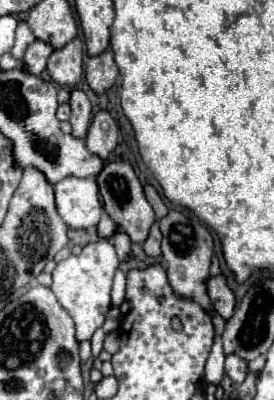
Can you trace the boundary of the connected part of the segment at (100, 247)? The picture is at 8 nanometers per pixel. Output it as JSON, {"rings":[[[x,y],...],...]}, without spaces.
{"rings":[[[109,240],[91,242],[83,248],[79,256],[69,256],[55,266],[51,290],[57,296],[59,304],[71,314],[77,330],[75,332],[77,342],[91,340],[93,332],[103,326],[105,316],[111,308],[111,284],[117,268],[119,268],[119,260]]]}

